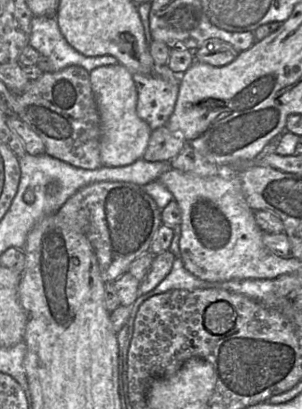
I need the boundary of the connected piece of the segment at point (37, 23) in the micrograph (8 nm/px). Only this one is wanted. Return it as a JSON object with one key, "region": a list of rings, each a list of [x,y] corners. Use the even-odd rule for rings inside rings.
{"region":[[[33,16],[29,45],[50,60],[53,71],[76,65],[91,72],[97,67],[118,63],[110,55],[87,57],[76,51],[62,35],[54,16]]]}

